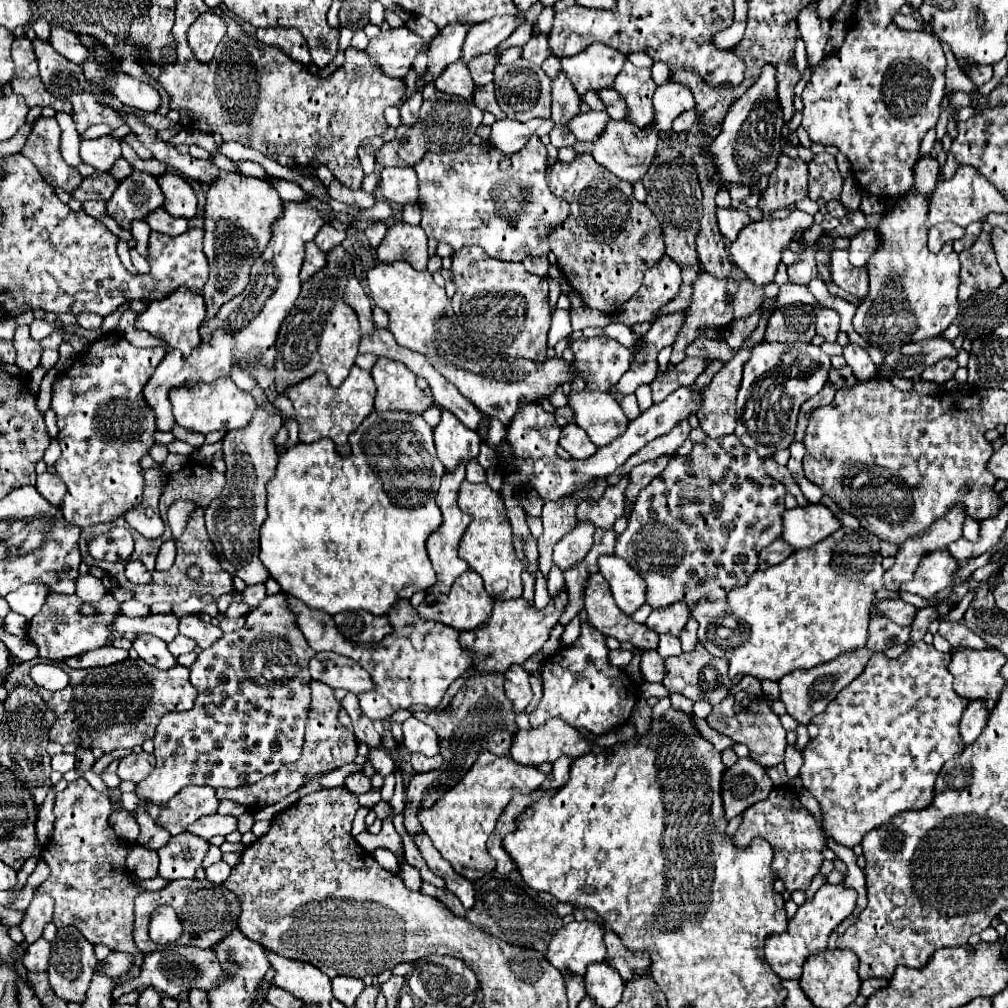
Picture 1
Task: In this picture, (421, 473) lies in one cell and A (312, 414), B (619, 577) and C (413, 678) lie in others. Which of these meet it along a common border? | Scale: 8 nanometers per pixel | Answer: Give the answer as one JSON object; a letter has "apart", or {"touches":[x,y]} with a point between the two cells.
{"A":{"touches":[332,443]},"B":"apart","C":{"touches":[307,605]}}

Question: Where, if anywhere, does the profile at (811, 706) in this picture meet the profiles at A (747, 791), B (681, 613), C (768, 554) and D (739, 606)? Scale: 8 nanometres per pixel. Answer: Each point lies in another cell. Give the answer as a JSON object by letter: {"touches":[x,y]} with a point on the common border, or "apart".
{"A":"apart","B":"apart","C":"apart","D":{"touches":[821,663]}}

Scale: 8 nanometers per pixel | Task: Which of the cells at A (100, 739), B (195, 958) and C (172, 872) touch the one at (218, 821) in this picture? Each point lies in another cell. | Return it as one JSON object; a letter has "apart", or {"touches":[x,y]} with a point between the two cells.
{"A":"apart","B":"apart","C":{"touches":[197,836]}}

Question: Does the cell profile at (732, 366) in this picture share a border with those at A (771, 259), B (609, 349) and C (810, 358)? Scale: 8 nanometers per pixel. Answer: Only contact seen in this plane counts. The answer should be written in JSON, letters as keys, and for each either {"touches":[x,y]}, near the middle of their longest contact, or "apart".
{"A":"apart","B":"apart","C":{"touches":[738,390]}}

